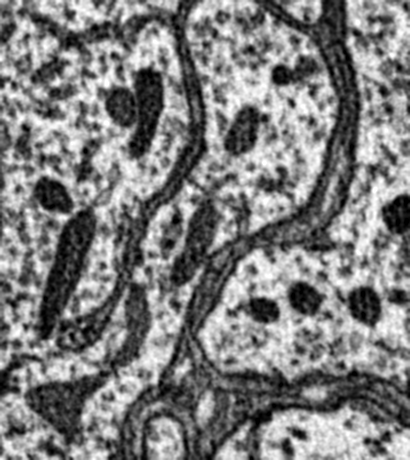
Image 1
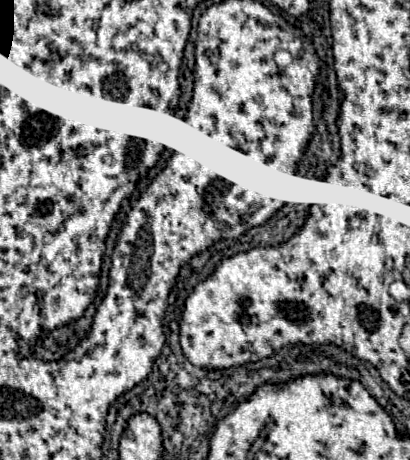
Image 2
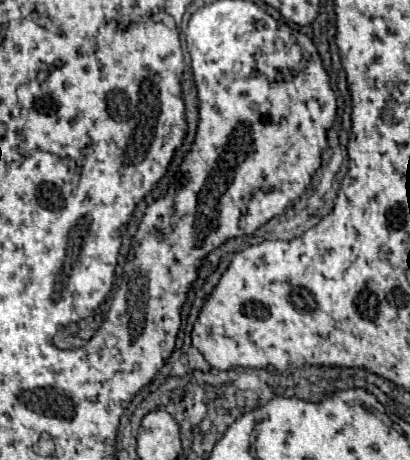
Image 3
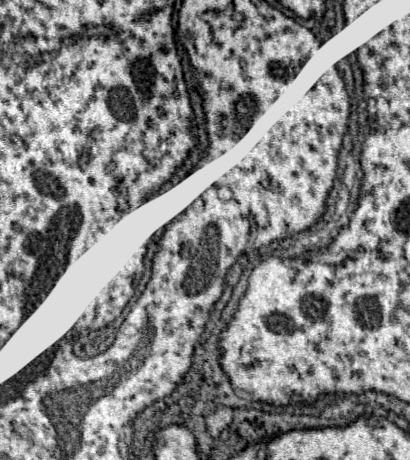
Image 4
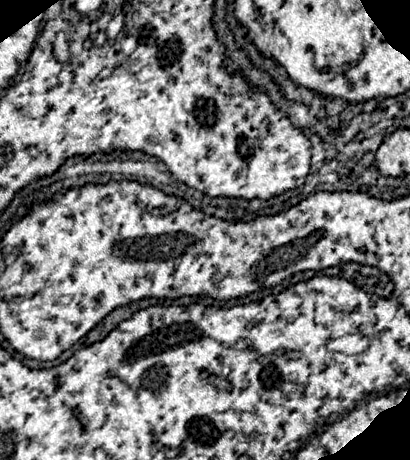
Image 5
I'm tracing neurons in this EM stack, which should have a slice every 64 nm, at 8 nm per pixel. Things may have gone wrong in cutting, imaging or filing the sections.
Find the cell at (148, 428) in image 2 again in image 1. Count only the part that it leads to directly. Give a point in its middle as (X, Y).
(165, 448)

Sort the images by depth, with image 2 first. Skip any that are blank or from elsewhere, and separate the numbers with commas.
2, 5, 3, 1, 4

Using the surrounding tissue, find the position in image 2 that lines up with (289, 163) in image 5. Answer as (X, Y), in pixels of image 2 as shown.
(207, 346)

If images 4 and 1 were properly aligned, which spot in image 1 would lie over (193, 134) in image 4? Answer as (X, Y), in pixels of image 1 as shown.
(197, 139)

